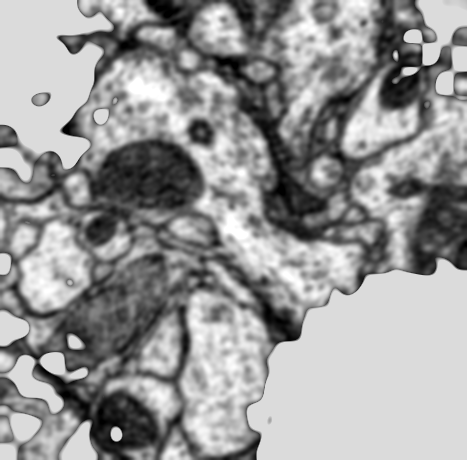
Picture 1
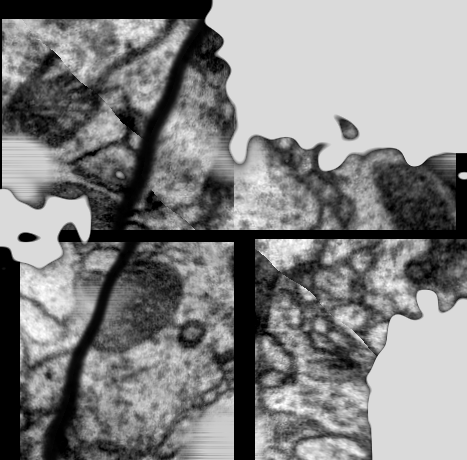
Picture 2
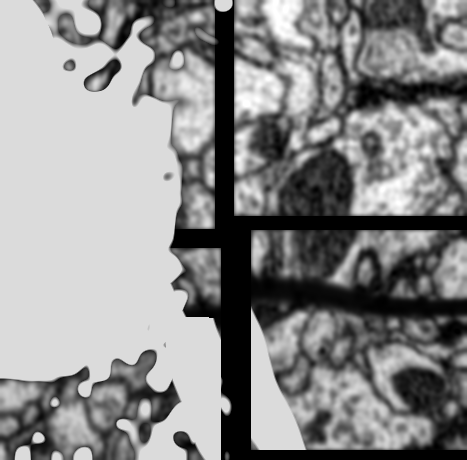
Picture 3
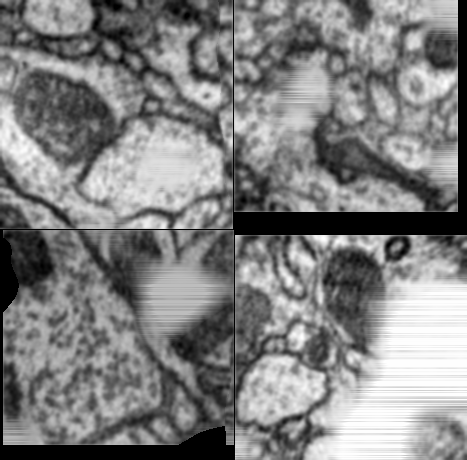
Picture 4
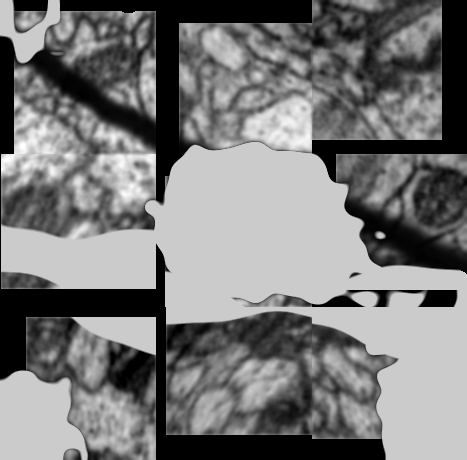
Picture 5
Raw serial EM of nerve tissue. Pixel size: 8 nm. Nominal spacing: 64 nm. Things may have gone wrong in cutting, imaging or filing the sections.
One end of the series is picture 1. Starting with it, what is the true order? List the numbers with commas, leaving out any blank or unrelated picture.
1, 2, 4, 3, 5

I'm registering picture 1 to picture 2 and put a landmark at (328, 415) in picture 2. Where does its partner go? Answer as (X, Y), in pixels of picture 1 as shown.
(318, 14)

